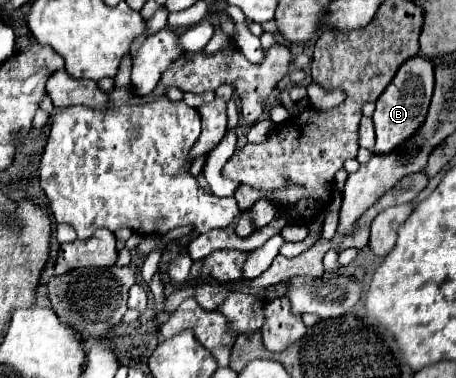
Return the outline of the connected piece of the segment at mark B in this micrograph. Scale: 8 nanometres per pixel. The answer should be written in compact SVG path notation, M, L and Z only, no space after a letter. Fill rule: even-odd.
M421 55L407 59L395 73L389 87L377 99L377 109L373 113L373 123L377 133L375 153L389 153L397 149L407 137L411 137L417 131L417 127L423 123L427 115L431 95L433 95L433 61Z

